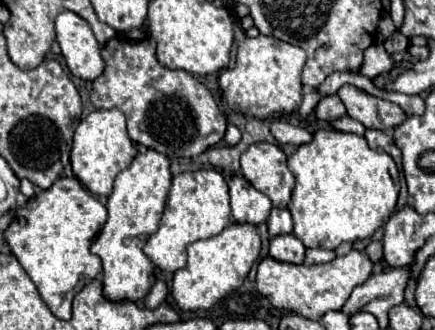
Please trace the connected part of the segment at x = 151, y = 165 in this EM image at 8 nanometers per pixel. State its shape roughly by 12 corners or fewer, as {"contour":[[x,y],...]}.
{"contour":[[138,153],[108,197],[90,251],[104,299],[142,301],[142,253],[170,189],[170,161]]}

